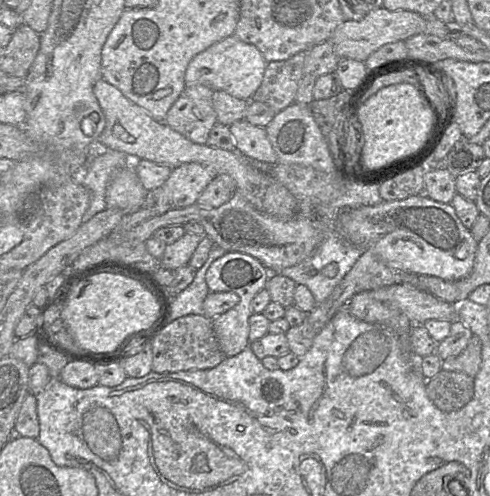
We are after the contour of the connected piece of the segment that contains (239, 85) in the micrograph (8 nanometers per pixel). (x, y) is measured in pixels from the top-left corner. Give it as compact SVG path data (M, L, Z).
M235 35L229 36L197 54L190 61L185 73L186 86L206 85L238 99L252 100L262 83L267 63L256 46Z

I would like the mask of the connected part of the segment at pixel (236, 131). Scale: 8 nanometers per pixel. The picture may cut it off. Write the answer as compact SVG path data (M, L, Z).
M246 120L229 126L235 142L235 150L248 160L277 163L277 155L264 127L255 126Z

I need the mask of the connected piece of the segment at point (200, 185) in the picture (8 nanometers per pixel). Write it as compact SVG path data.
M196 162L184 163L172 168L164 184L170 196L172 208L195 204L215 175L211 169Z

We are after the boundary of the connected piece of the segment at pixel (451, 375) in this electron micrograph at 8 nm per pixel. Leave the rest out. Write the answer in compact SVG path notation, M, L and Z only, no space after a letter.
M441 370L426 381L426 393L433 404L444 412L459 410L474 395L474 378L461 371Z

